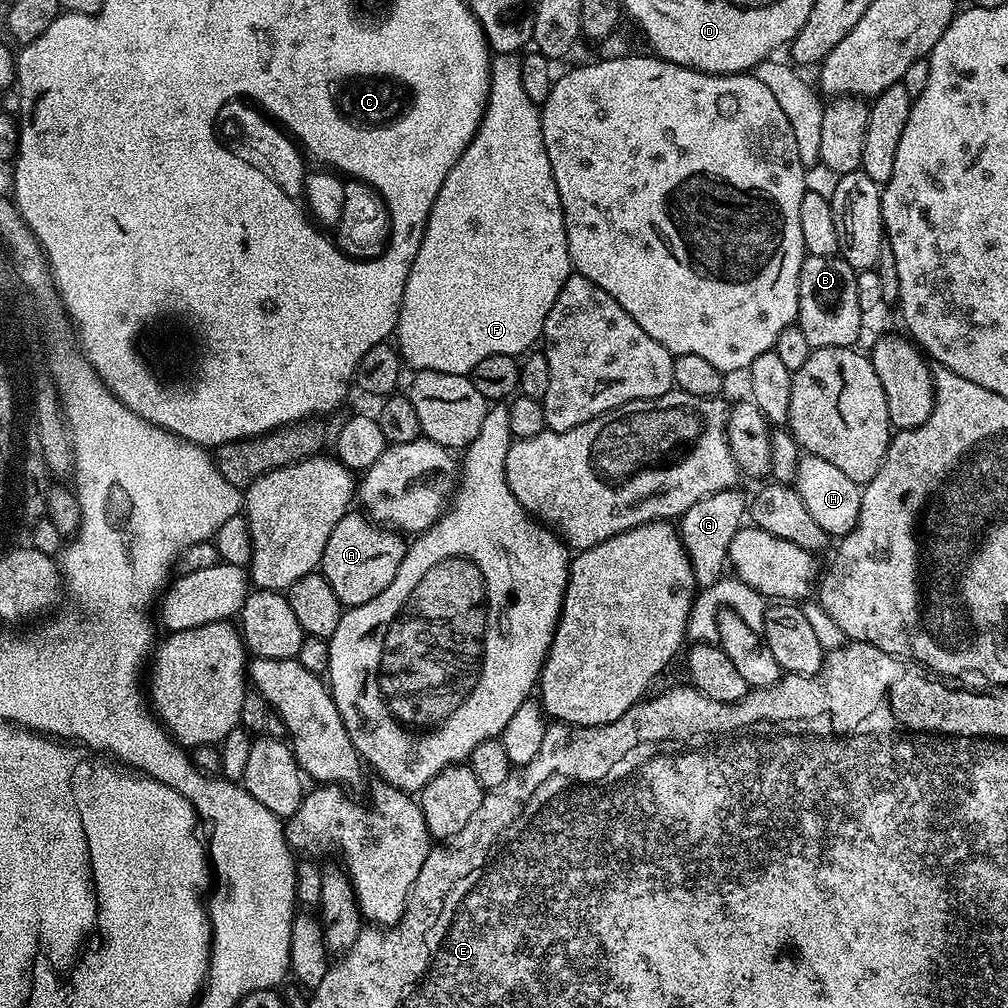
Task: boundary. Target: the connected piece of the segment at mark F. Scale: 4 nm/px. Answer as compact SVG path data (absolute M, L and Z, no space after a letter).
M498 52L491 57L488 108L484 111L480 129L470 142L470 146L466 146L462 158L458 158L458 162L452 167L450 174L446 174L446 182L442 182L442 190L438 190L438 198L428 215L428 225L424 227L418 254L414 254L414 262L410 266L410 274L406 278L402 294L394 340L398 345L401 361L407 367L409 364L416 372L445 372L468 376L474 370L474 366L478 366L482 358L490 358L490 354L519 357L527 353L535 345L532 343L535 340L537 343L543 337L546 314L550 314L550 306L554 306L562 286L568 277L573 275L572 259L566 242L562 202L558 198L558 186L554 182L554 174L550 170L550 158L546 154L546 142L542 138L540 108L537 101L531 100L526 90L522 90L520 61L521 57L514 52Z

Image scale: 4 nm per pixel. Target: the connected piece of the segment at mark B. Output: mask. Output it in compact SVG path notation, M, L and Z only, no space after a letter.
M805 255L802 270L798 278L798 314L796 319L802 334L806 334L806 342L812 348L851 348L860 336L860 316L862 309L858 302L858 282L856 281L857 269L845 262L844 257L835 256L810 256Z

